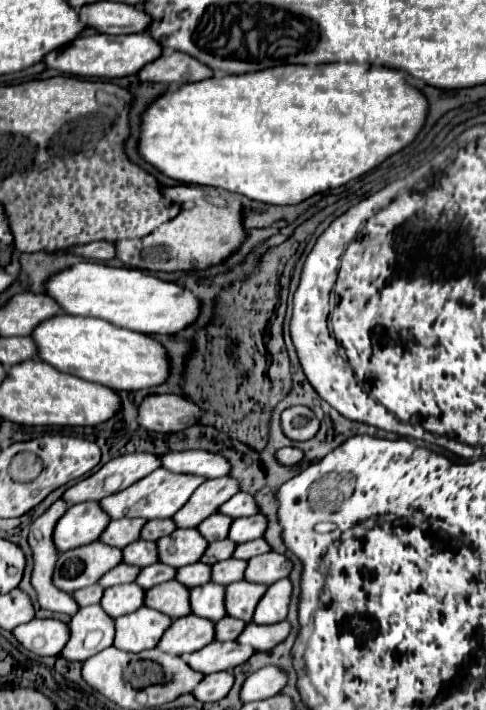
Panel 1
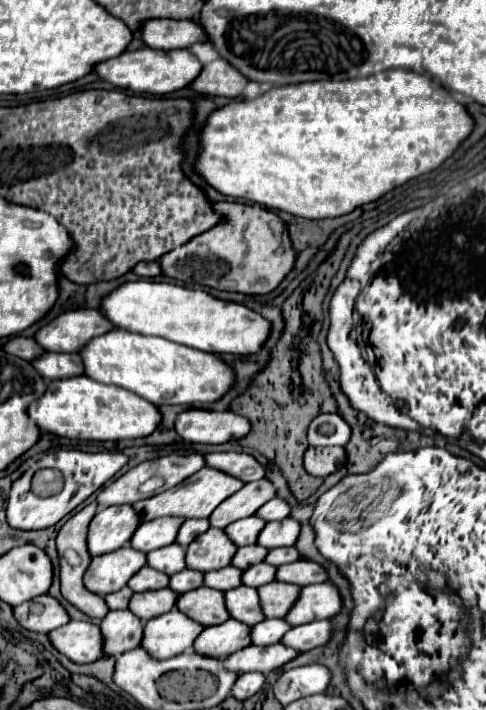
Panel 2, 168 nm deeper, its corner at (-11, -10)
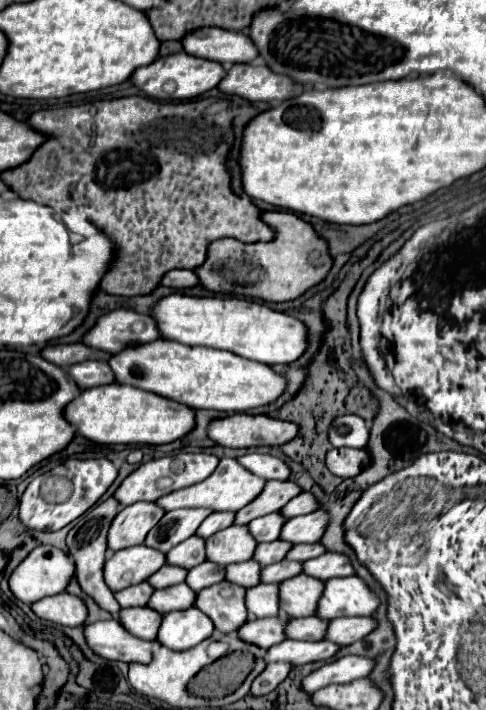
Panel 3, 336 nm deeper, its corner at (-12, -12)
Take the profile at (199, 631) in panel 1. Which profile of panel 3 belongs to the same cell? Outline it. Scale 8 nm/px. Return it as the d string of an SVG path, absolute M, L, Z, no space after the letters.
M272 616L272 618L252 618L248 620L240 630L238 636L242 640L248 640L260 648L272 648L272 644L280 644L286 638L286 624L288 616Z

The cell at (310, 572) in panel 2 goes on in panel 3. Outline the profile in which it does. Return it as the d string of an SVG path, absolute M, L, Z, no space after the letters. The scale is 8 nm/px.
M326 552L324 556L312 558L304 562L304 574L314 576L318 580L330 580L330 578L346 578L354 574L354 568L350 564L350 558L346 554Z

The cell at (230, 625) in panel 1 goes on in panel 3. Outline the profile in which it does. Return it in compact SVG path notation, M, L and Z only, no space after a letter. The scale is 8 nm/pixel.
M308 616L308 618L292 618L286 628L286 636L294 640L324 640L328 630L326 618L320 620L320 616Z

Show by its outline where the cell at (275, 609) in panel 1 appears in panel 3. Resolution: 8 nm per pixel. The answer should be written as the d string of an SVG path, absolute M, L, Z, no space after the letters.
M332 578L326 582L316 614L328 620L338 616L372 616L378 606L380 598L362 578Z

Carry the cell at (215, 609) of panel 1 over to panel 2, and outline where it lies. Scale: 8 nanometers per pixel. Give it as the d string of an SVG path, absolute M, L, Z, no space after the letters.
M239 586L225 592L225 606L231 618L253 626L255 622L263 620L263 614L259 614L259 596L255 594L255 588Z

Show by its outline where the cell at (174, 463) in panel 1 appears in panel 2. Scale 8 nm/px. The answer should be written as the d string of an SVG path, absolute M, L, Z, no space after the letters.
M221 452L221 454L205 454L205 466L213 470L221 470L225 474L231 474L233 478L241 480L243 484L261 480L265 476L263 466L249 454L239 452Z

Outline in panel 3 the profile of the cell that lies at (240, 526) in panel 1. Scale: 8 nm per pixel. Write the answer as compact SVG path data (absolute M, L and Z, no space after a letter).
M318 510L318 512L310 512L304 516L296 516L290 518L284 524L284 532L282 532L282 540L288 540L292 544L304 544L304 542L320 542L326 528L328 528L330 516L326 510Z

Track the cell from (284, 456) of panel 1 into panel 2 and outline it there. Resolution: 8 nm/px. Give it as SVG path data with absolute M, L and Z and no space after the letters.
M309 448L303 456L303 466L311 476L333 474L343 464L343 448Z

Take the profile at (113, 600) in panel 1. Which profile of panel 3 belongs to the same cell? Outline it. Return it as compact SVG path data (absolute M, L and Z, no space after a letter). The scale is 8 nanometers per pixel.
M176 584L164 590L156 590L152 594L152 600L148 602L150 608L154 608L160 614L168 614L174 610L184 610L192 608L196 602L196 592L188 584Z

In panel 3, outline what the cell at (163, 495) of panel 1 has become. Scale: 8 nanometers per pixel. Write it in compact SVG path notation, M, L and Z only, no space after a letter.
M222 458L216 472L212 476L208 476L206 480L194 484L194 486L188 486L188 488L182 488L182 490L176 490L176 492L170 492L166 496L162 496L160 500L156 500L156 504L160 504L164 510L176 510L176 508L212 508L212 510L232 510L232 512L238 512L240 508L244 508L246 504L250 504L266 486L266 480L252 474L250 470L246 470L236 458Z

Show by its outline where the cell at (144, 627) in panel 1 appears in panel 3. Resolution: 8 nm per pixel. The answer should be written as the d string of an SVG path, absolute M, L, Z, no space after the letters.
M194 606L182 612L166 614L158 632L158 640L166 648L188 650L200 644L202 640L210 638L212 632L214 632L214 622Z

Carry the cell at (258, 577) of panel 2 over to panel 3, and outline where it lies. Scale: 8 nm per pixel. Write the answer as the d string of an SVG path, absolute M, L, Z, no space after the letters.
M280 560L276 564L270 564L264 568L262 582L284 582L288 578L294 578L302 572L304 562L294 562L294 560Z

